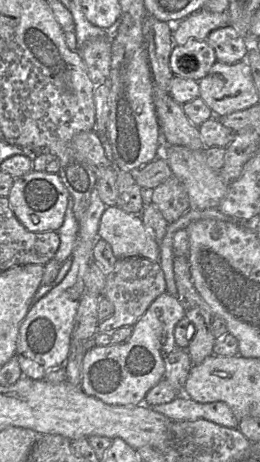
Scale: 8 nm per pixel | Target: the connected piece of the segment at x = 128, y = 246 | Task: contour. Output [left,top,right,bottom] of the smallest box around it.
[98,206,160,264]

